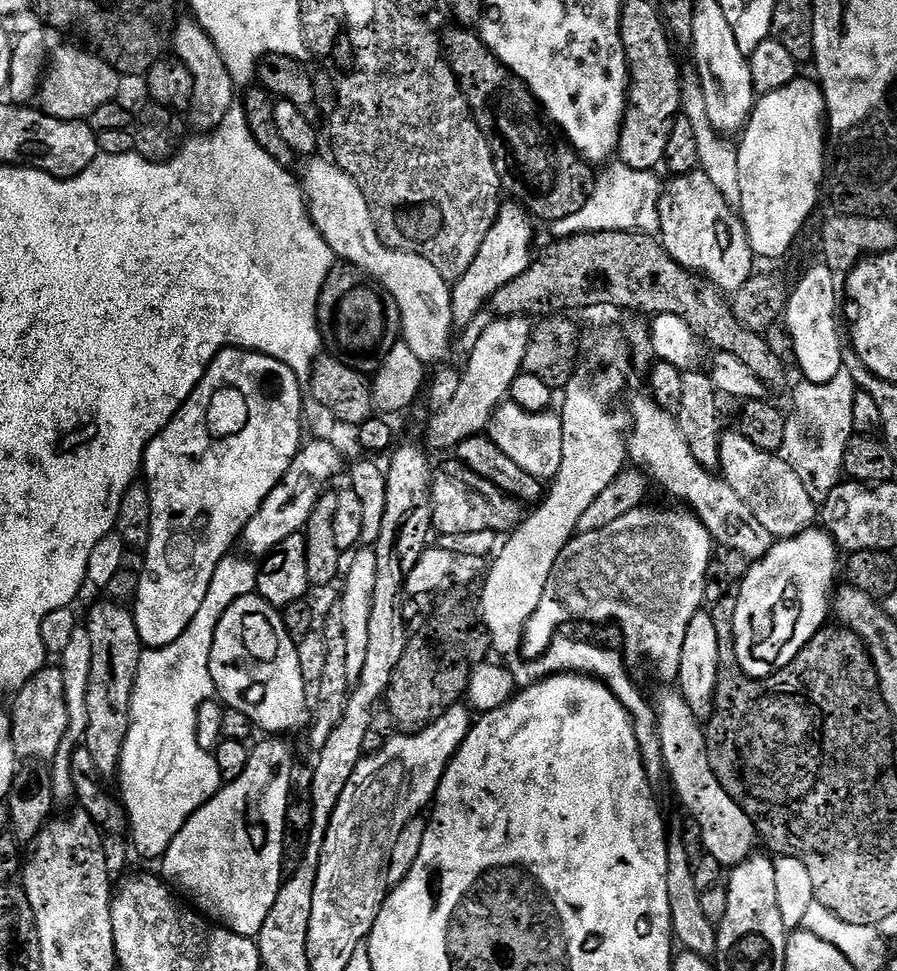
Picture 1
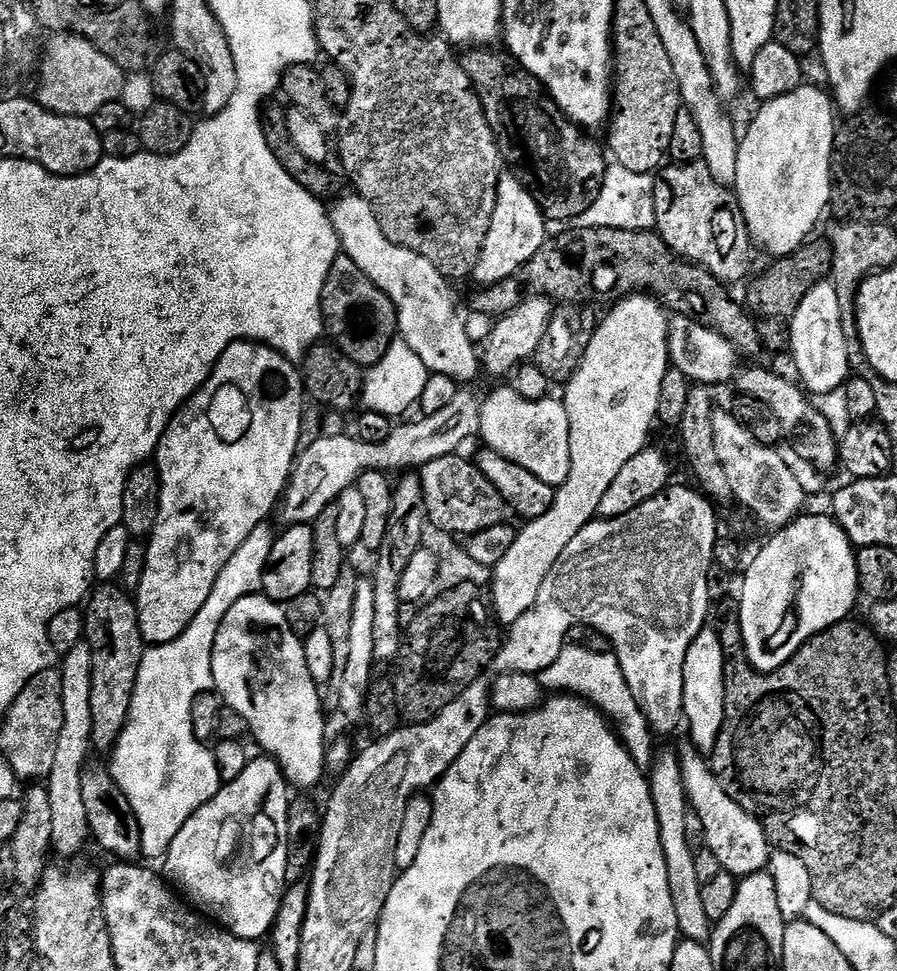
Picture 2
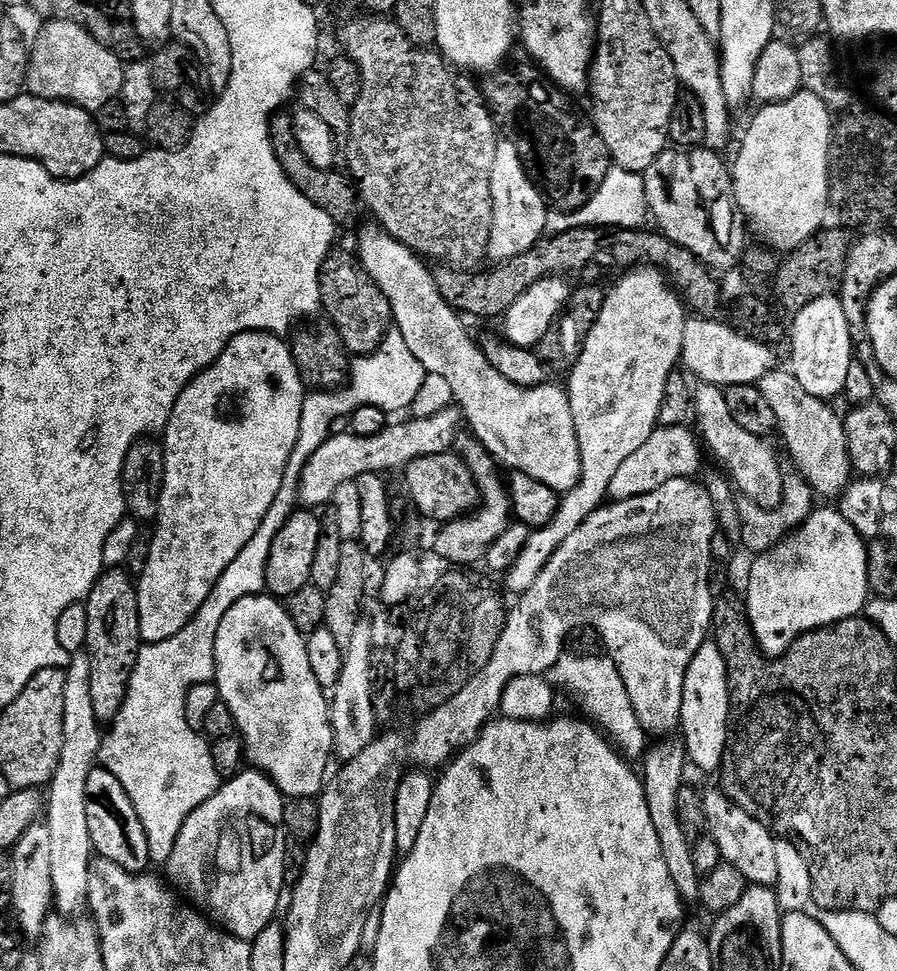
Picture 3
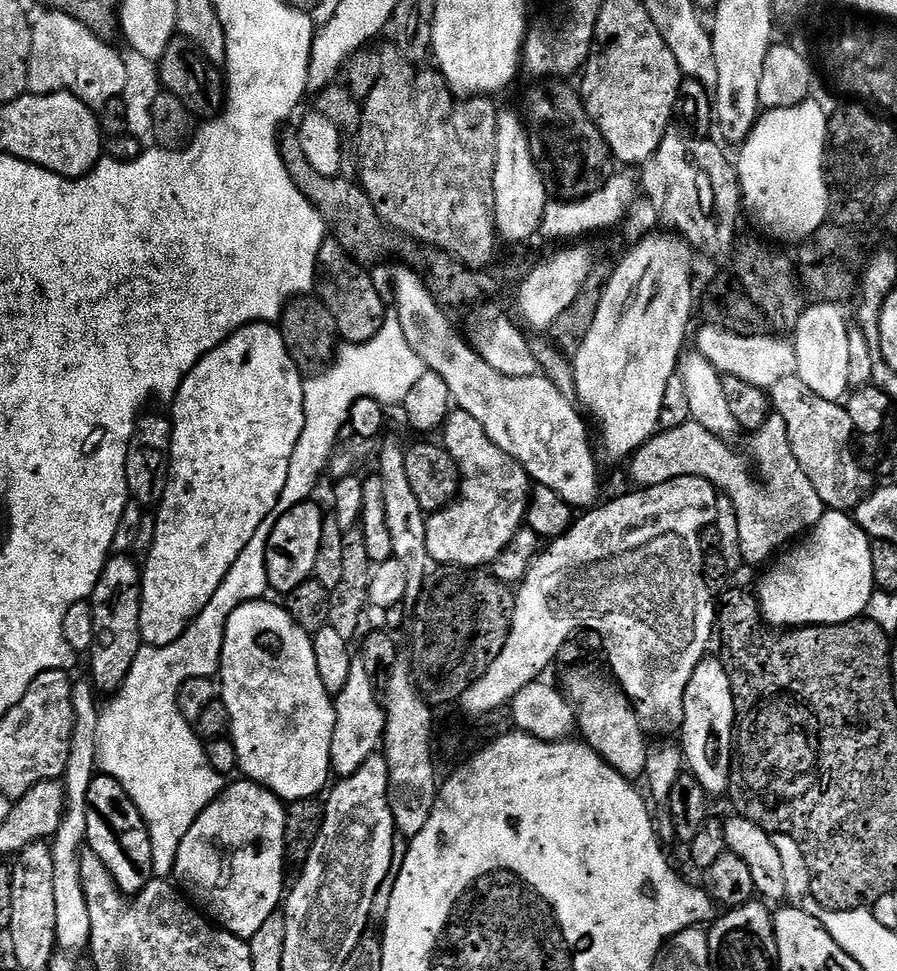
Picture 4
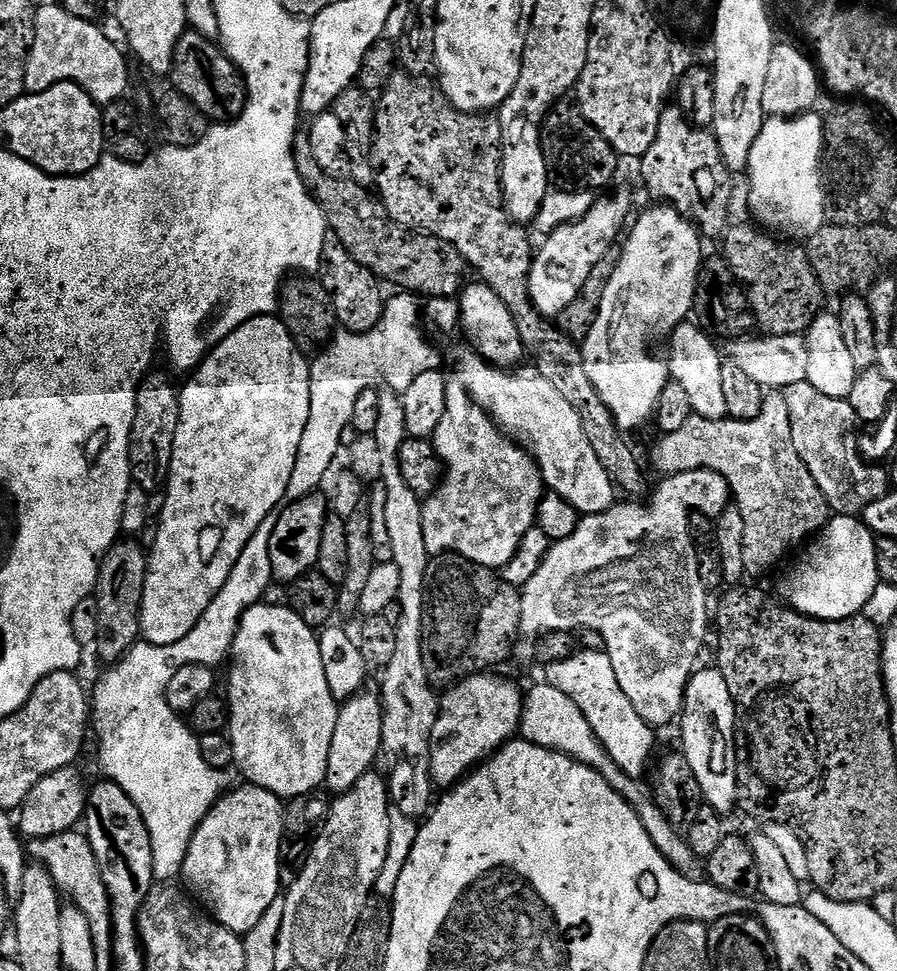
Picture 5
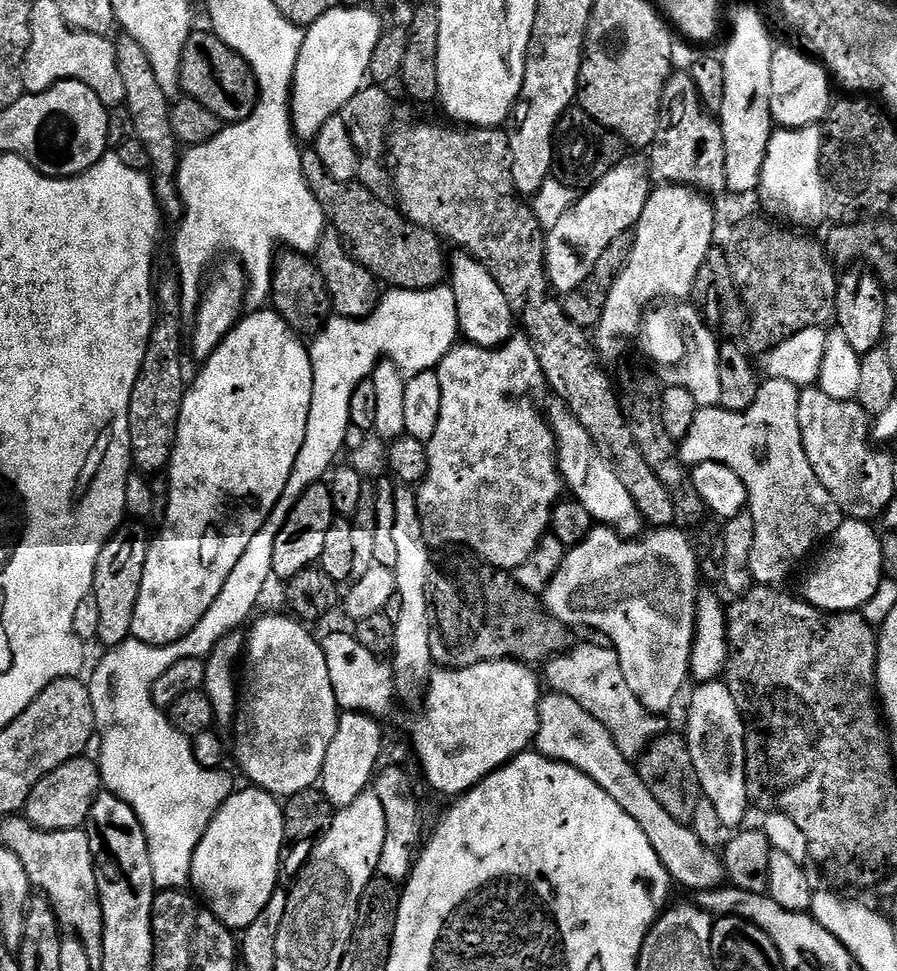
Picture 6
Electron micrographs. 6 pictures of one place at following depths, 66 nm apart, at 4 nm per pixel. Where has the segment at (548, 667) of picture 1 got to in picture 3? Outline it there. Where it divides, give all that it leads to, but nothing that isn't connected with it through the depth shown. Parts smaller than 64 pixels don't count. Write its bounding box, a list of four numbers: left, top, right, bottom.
[546,654,650,761]

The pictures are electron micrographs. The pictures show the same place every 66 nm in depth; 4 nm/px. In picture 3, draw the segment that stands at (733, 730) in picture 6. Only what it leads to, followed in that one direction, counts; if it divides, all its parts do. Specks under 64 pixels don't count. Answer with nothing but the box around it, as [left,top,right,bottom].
[682,642,732,773]

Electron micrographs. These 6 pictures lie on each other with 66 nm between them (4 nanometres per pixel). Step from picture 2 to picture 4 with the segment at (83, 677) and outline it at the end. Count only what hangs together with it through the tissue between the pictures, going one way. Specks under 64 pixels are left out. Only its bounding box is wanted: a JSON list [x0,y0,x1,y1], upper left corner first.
[51,679,101,954]

